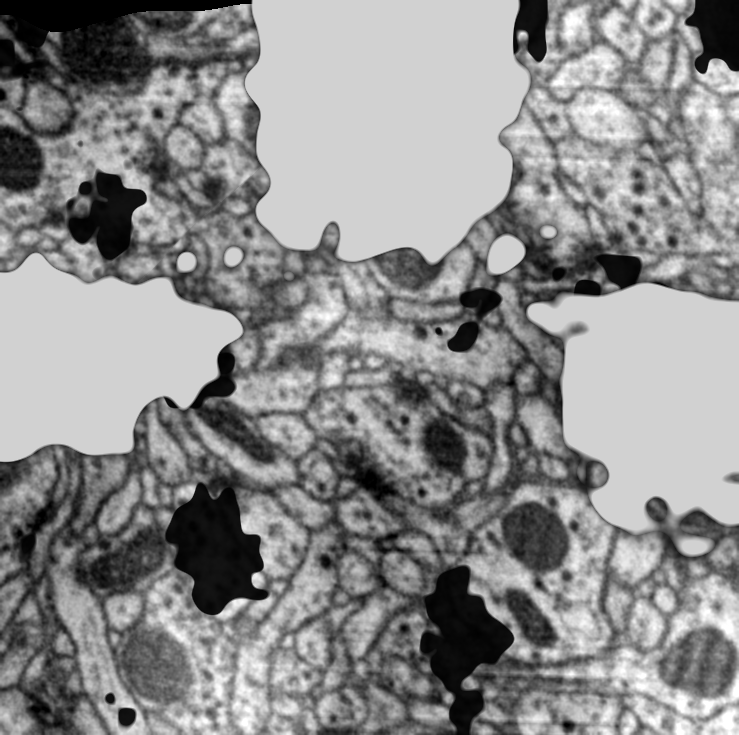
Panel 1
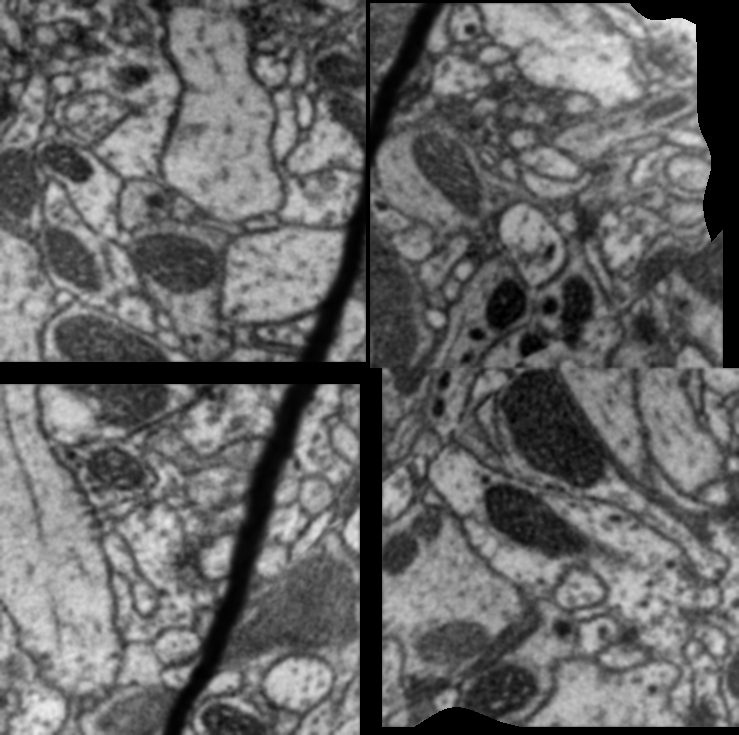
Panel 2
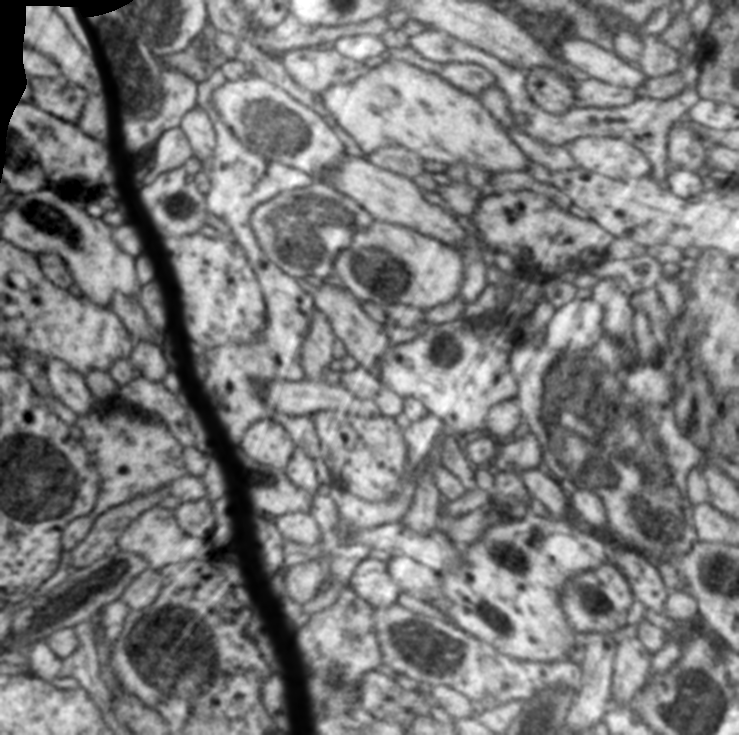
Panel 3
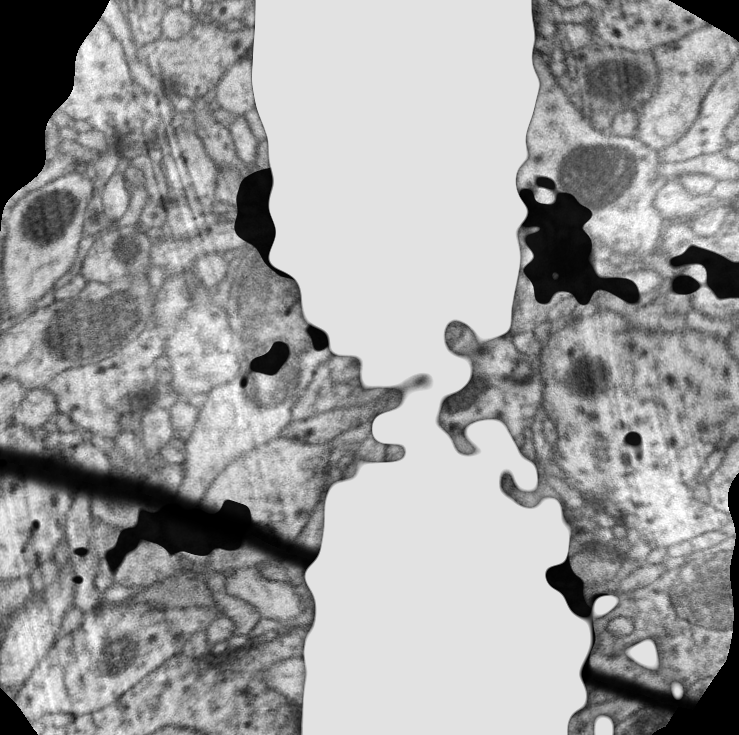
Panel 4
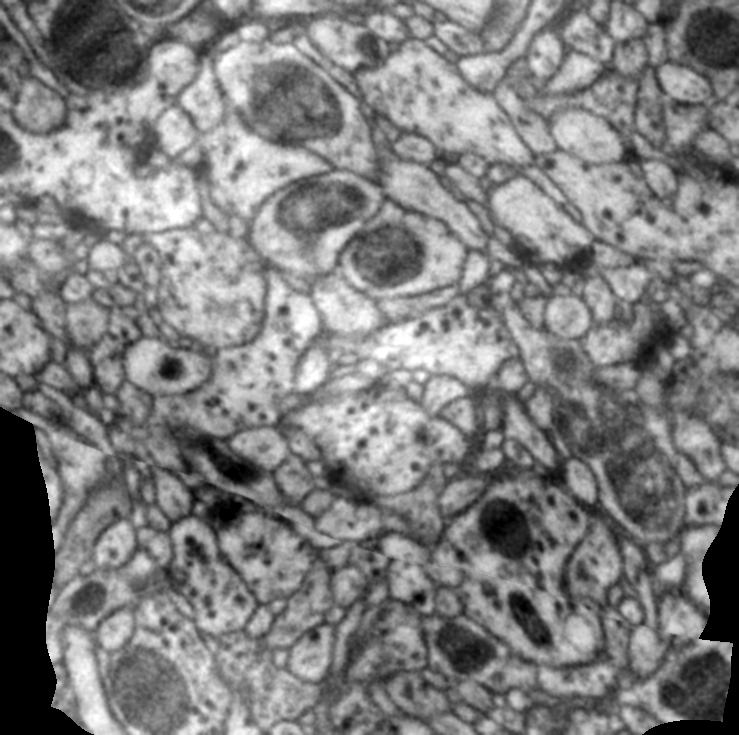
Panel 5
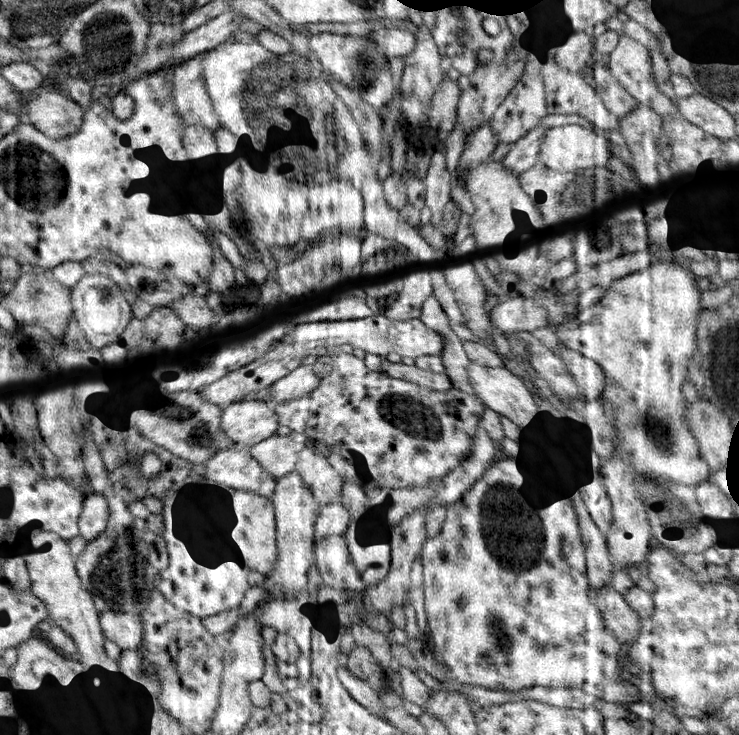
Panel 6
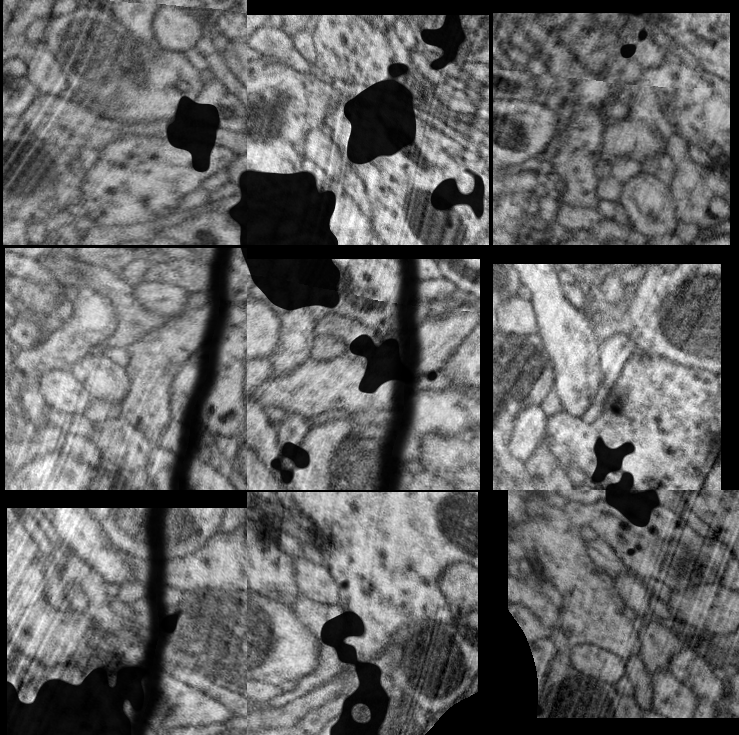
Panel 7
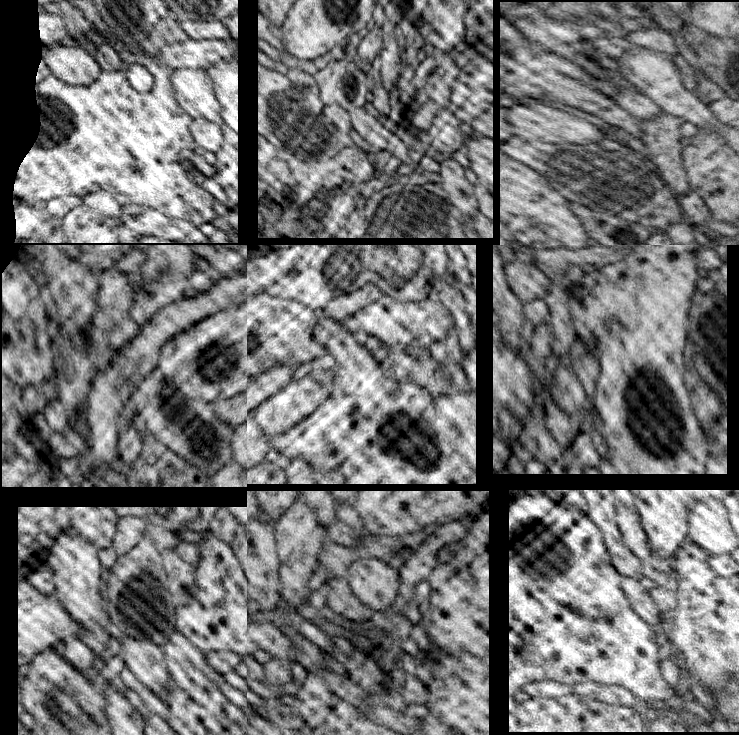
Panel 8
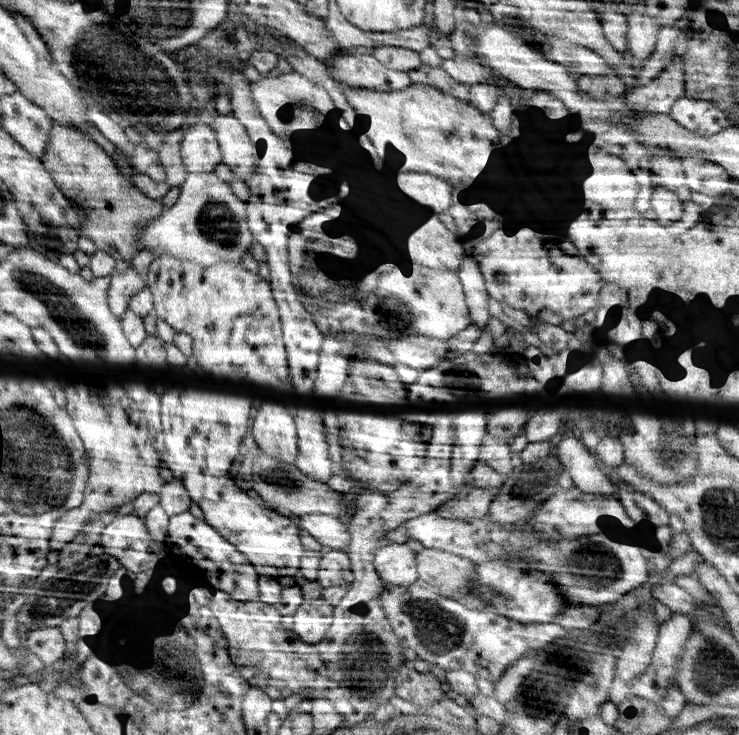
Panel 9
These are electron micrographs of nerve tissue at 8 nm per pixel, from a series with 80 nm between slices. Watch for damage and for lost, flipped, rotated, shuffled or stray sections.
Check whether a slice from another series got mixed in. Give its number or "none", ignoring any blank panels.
2

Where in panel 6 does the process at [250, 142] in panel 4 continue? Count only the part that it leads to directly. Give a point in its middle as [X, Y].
[523, 157]

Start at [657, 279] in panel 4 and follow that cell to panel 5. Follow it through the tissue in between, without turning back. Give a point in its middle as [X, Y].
[580, 480]

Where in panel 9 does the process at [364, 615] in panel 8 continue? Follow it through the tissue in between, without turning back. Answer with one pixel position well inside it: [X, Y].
[334, 571]

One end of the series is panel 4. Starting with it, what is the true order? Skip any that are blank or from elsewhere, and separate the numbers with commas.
4, 8, 6, 7, 1, 5, 3, 9

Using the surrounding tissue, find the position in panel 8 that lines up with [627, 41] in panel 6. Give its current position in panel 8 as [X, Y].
[648, 51]

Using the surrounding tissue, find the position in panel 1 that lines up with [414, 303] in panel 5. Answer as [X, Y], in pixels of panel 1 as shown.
[430, 306]

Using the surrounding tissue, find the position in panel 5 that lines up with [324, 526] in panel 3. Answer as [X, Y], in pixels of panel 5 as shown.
[325, 521]

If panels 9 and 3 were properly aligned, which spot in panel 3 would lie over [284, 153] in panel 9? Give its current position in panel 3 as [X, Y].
[252, 149]

